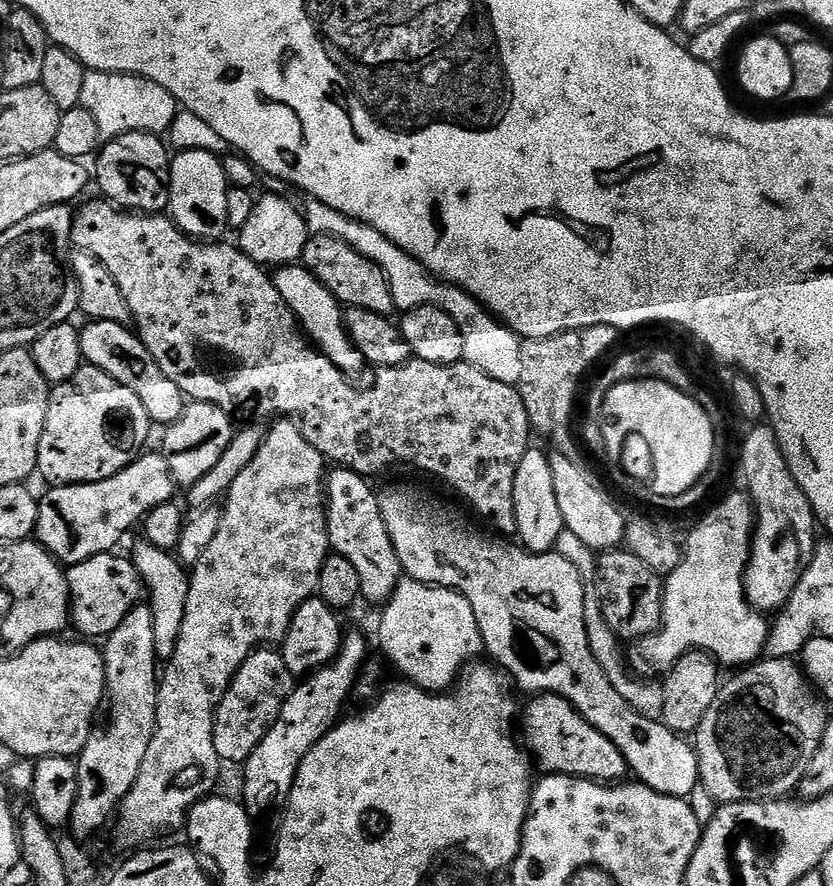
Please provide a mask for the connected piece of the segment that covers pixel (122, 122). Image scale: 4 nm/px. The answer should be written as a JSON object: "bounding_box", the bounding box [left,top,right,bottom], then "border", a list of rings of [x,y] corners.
{"bounding_box":[80,71,178,141],"border":[[[85,71],[82,78],[82,98],[80,107],[90,110],[94,122],[98,122],[98,130],[105,141],[118,138],[122,134],[131,132],[149,132],[155,136],[164,134],[164,131],[171,129],[176,122],[178,105],[176,99],[170,94],[170,90],[158,86],[158,82],[150,82],[141,76],[131,76],[121,72],[93,72]]]}

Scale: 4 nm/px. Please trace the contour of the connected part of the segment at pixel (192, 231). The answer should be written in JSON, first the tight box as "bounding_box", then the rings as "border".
{"bounding_box":[170,150,230,242],"border":[[[190,150],[176,152],[172,156],[170,170],[170,209],[171,219],[193,240],[216,242],[223,232],[229,231],[226,218],[226,194],[230,185],[221,157],[214,152]]]}

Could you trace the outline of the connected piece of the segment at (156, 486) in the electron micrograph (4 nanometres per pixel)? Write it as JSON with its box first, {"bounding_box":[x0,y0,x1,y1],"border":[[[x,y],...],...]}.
{"bounding_box":[34,455,178,566],"border":[[[141,455],[128,464],[118,474],[105,480],[90,482],[89,484],[62,484],[49,487],[45,496],[39,497],[40,509],[34,539],[42,545],[49,554],[59,560],[61,565],[71,566],[78,562],[86,562],[86,558],[94,558],[98,554],[115,553],[120,539],[139,525],[145,516],[163,504],[173,503],[175,492],[178,492],[176,479],[170,474],[170,466],[166,466],[163,455]]]}

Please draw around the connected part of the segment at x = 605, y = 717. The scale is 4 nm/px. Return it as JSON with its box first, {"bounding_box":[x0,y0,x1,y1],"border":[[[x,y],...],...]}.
{"bounding_box":[378,484,700,797],"border":[[[392,484],[389,488],[381,487],[378,495],[382,522],[386,522],[386,530],[390,530],[390,542],[394,542],[403,575],[409,580],[434,584],[438,588],[449,588],[462,594],[474,610],[478,630],[484,639],[484,652],[492,655],[491,659],[516,679],[518,687],[525,688],[528,694],[566,698],[566,702],[570,702],[574,710],[578,710],[578,714],[582,714],[582,718],[594,726],[594,730],[602,730],[602,734],[606,734],[614,746],[618,746],[626,758],[631,775],[639,783],[658,790],[658,794],[691,797],[692,791],[700,784],[700,767],[695,747],[689,741],[687,744],[684,741],[687,739],[681,733],[671,732],[659,719],[638,714],[626,702],[626,698],[622,698],[622,694],[610,686],[606,670],[598,666],[598,658],[594,658],[590,650],[584,613],[586,581],[582,574],[578,574],[574,562],[566,562],[566,558],[559,556],[555,550],[529,552],[511,539],[468,528],[467,518],[454,505],[420,488],[411,488],[408,484]]]}

